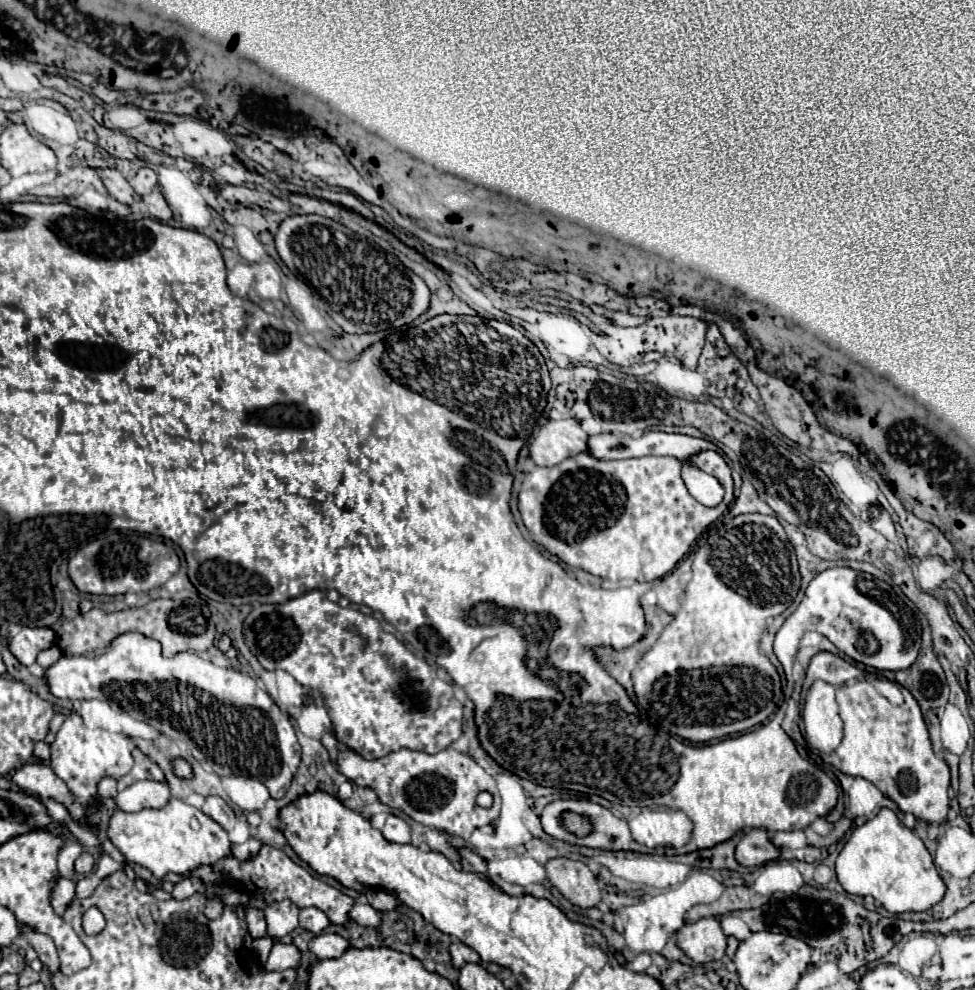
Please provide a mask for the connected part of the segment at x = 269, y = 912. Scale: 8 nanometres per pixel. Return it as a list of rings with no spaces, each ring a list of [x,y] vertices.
[[[290,899],[270,903],[264,913],[266,913],[266,925],[268,925],[266,935],[272,937],[274,943],[278,943],[284,935],[288,935],[298,927],[298,907]]]

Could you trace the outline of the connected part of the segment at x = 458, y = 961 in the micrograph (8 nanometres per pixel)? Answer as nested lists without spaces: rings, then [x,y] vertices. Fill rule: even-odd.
[[[452,941],[452,945],[450,945],[450,955],[452,955],[452,965],[454,965],[456,969],[462,969],[466,963],[480,963],[480,965],[482,965],[480,955],[478,955],[474,949],[470,949],[470,947],[466,947],[464,943],[460,943],[460,941]]]

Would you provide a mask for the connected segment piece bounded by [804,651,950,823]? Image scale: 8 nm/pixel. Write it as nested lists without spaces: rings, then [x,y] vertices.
[[[820,651],[810,659],[804,687],[810,687],[814,679],[822,679],[838,687],[836,701],[840,705],[840,719],[844,721],[844,737],[832,753],[822,753],[806,743],[807,747],[842,773],[872,781],[886,797],[896,801],[900,811],[912,813],[928,823],[944,823],[948,813],[950,771],[944,759],[936,757],[932,751],[928,729],[916,699],[910,691],[900,687],[904,705],[892,705],[872,687],[872,676],[868,674],[846,659],[826,651]]]

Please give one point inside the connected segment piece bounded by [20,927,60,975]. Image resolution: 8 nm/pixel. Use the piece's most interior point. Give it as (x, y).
(44, 946)

